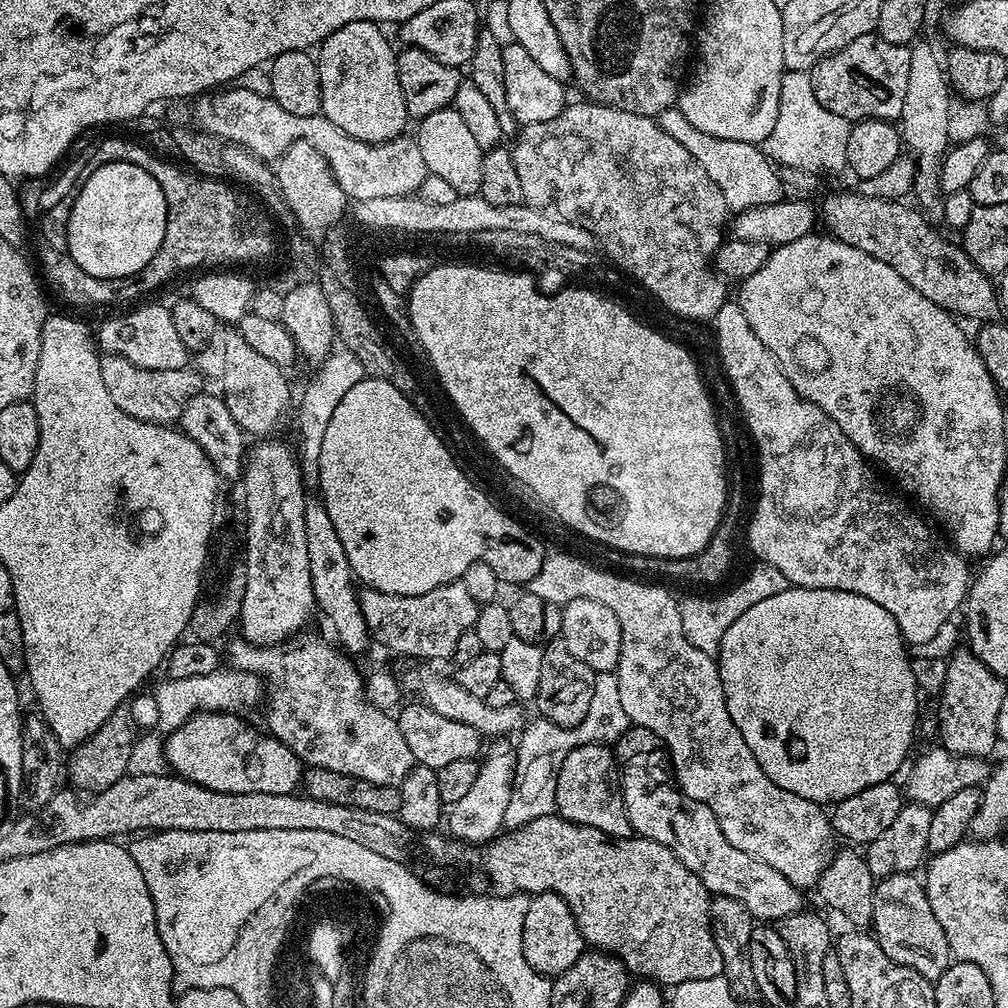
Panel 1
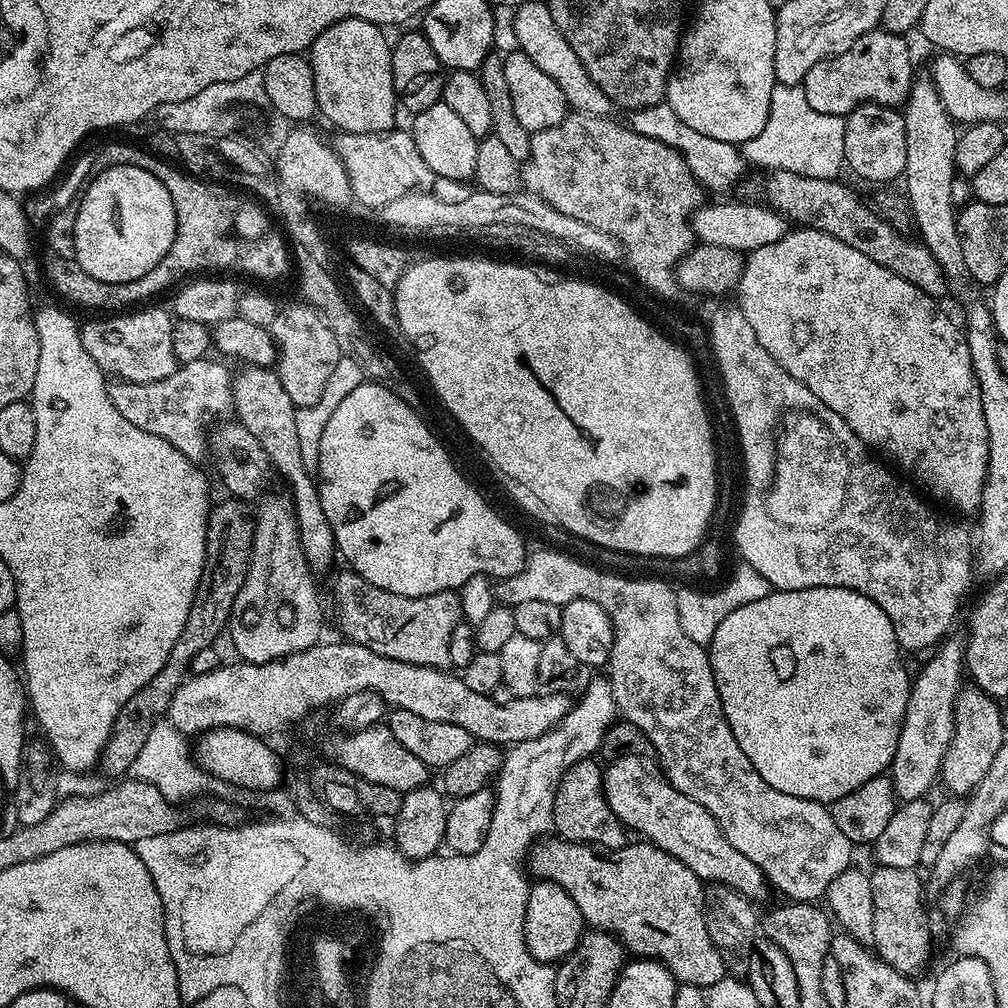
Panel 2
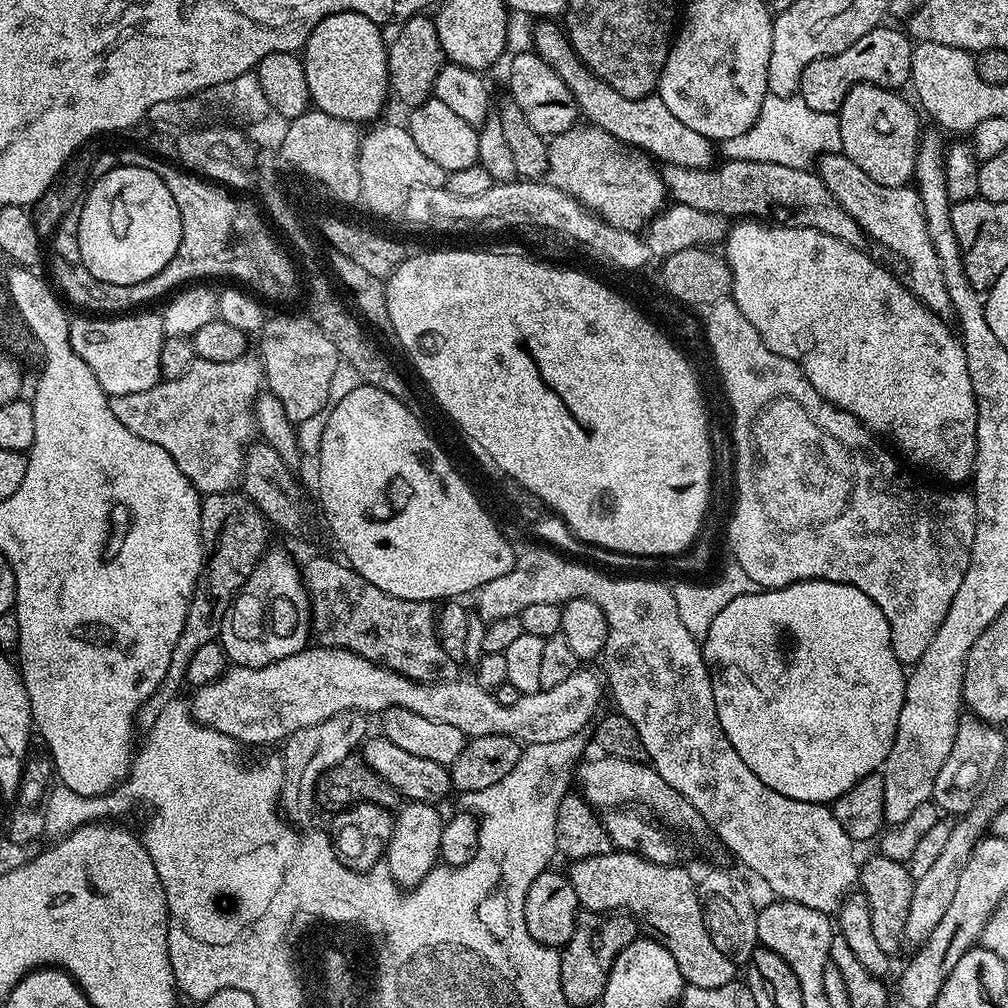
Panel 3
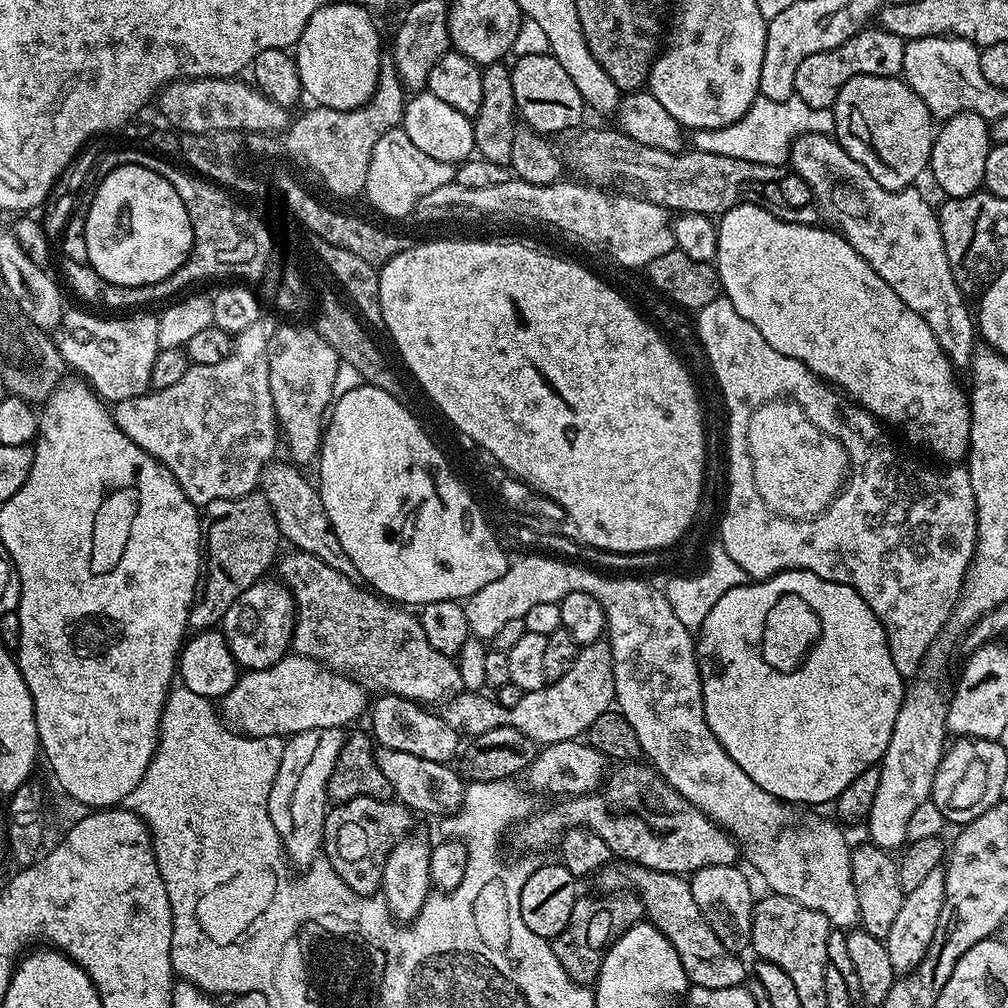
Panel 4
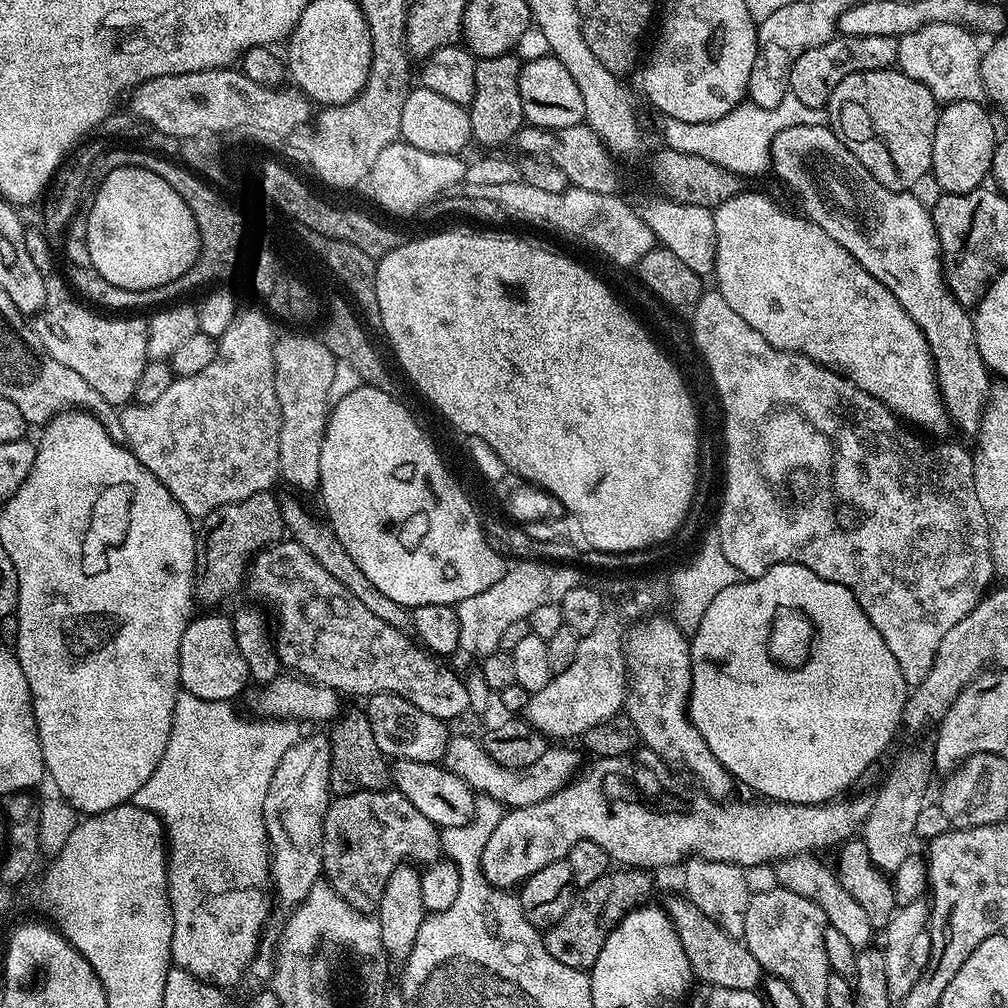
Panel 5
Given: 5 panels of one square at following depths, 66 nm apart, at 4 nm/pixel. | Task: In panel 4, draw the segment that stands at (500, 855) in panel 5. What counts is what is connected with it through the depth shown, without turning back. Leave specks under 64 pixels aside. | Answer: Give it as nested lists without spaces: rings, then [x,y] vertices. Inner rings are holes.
[[[624,762],[616,768],[607,773],[606,779],[603,781],[601,787],[597,788],[595,792],[588,792],[584,796],[570,796],[559,801],[557,808],[548,808],[545,812],[537,811],[535,814],[527,817],[523,823],[522,838],[524,844],[528,848],[544,848],[547,844],[555,845],[560,837],[568,831],[569,828],[589,828],[594,834],[598,834],[598,838],[602,838],[602,842],[606,842],[606,846],[610,846],[613,857],[619,858],[621,861],[637,864],[638,866],[646,866],[650,870],[662,870],[663,872],[675,872],[677,874],[691,874],[702,870],[706,866],[726,866],[727,864],[736,864],[738,860],[738,845],[731,836],[728,835],[724,829],[716,825],[705,812],[698,810],[686,798],[682,798],[682,794],[678,794],[678,790],[674,790],[666,783],[660,776],[659,772],[647,762]]]

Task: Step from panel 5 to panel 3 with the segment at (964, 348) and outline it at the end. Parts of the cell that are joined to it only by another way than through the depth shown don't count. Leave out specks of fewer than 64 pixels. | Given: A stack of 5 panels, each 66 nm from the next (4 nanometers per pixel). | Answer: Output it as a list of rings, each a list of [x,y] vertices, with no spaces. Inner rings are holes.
[[[826,152],[818,160],[818,174],[822,182],[838,199],[851,217],[858,222],[865,235],[894,254],[906,268],[906,286],[927,308],[941,318],[953,315],[949,291],[943,281],[942,266],[928,234],[918,191],[911,185],[882,186],[844,153]]]

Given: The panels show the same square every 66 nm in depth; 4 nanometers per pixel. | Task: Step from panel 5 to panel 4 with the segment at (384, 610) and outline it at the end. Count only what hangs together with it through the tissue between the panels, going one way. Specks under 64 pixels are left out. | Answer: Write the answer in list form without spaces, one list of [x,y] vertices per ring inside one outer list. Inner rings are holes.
[[[273,459],[271,464],[264,467],[263,474],[260,475],[259,491],[270,502],[270,510],[274,510],[274,518],[278,522],[278,530],[285,541],[288,540],[293,549],[297,552],[314,554],[314,558],[319,558],[321,562],[326,562],[326,566],[338,570],[346,578],[359,581],[358,566],[350,562],[350,554],[346,554],[346,549],[342,547],[342,542],[338,542],[338,534],[334,534],[330,518],[322,506],[317,485],[312,484],[303,476],[301,469],[291,462],[283,459]]]

